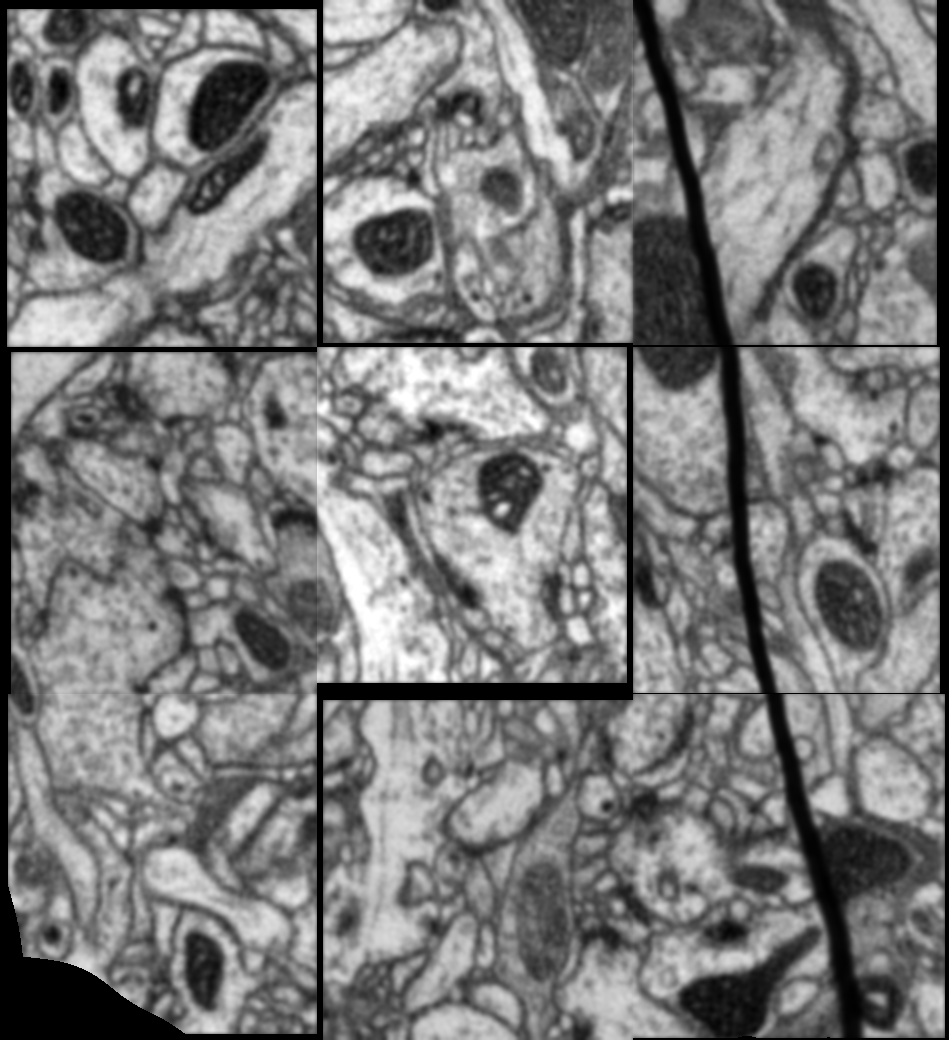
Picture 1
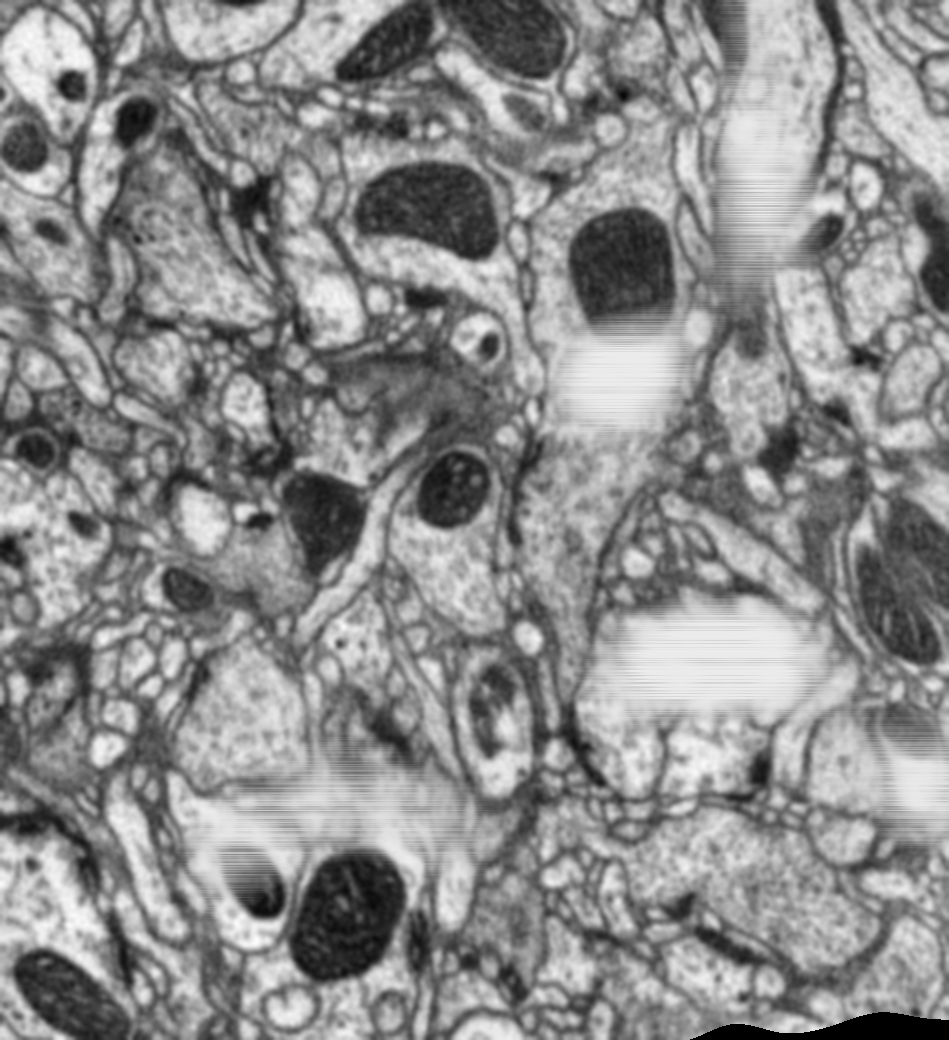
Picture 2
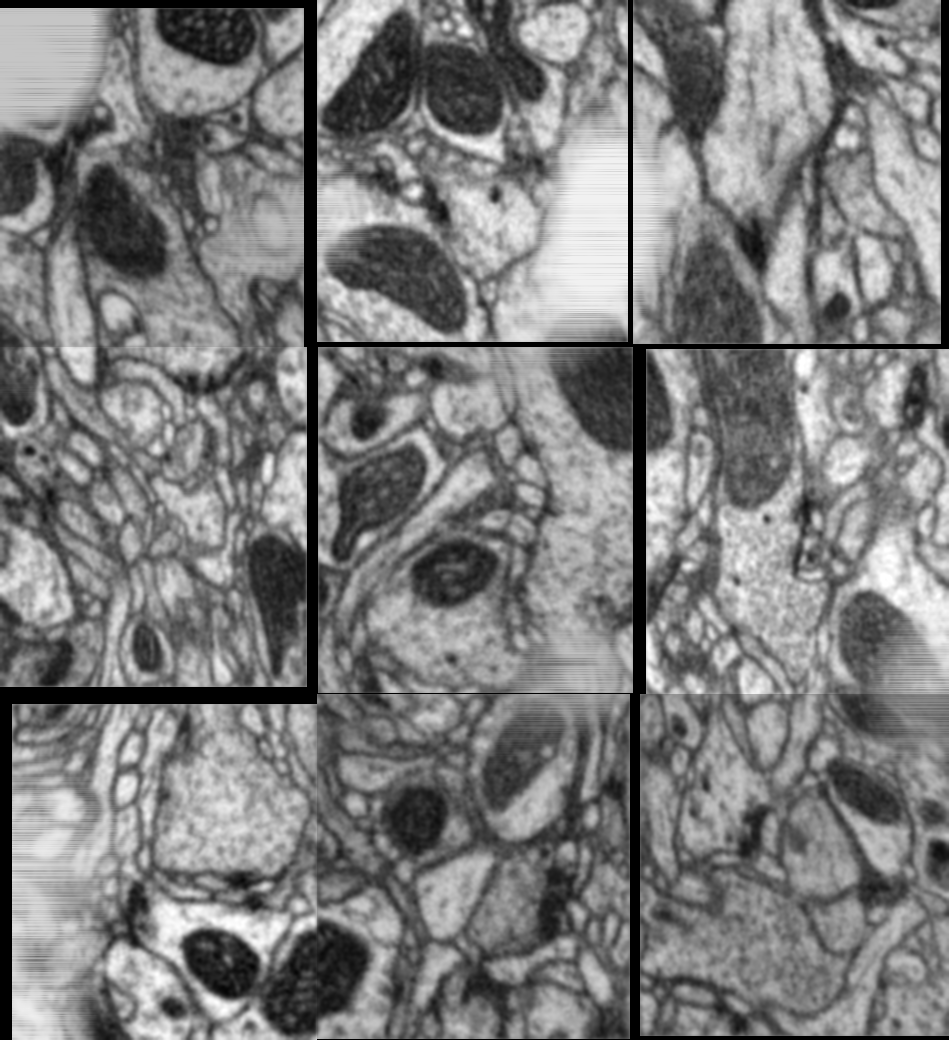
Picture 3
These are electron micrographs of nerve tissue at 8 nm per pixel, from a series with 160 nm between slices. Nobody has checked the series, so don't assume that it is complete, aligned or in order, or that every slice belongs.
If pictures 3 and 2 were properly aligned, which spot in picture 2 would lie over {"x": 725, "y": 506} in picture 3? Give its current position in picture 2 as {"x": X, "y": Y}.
{"x": 711, "y": 388}

